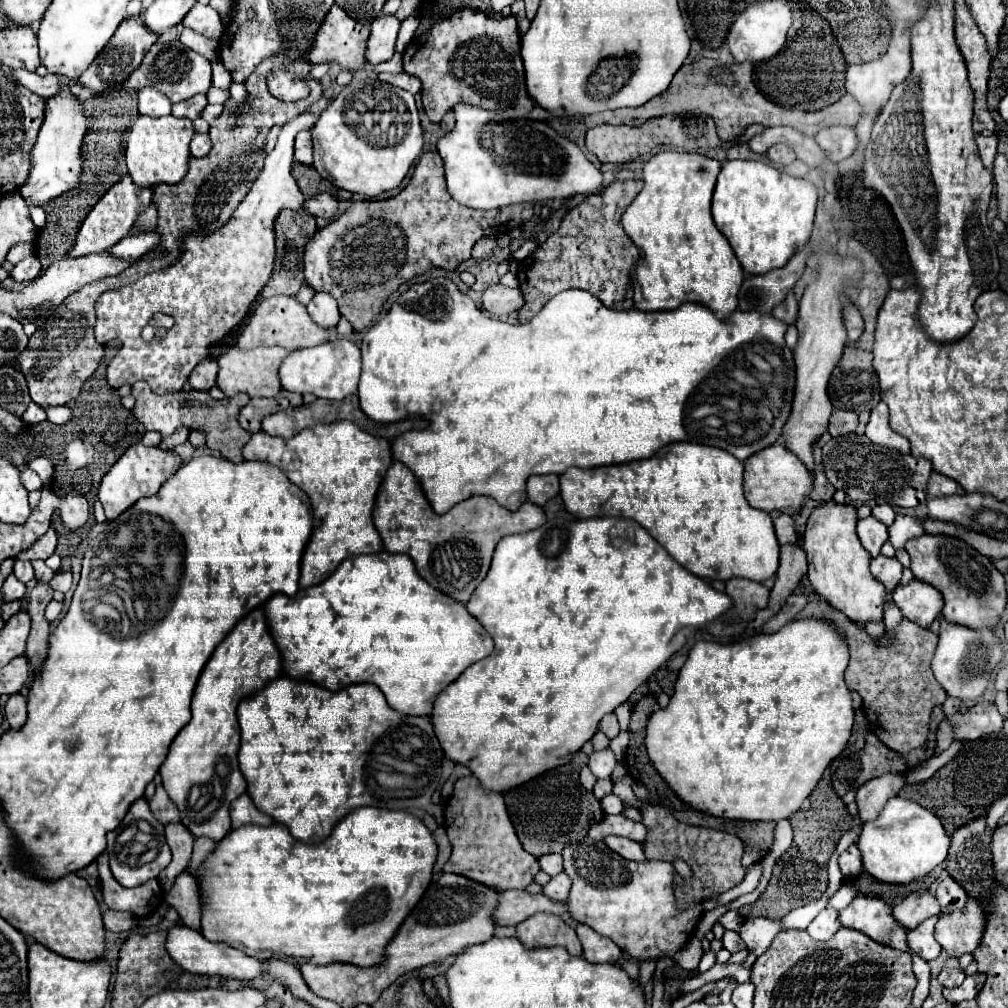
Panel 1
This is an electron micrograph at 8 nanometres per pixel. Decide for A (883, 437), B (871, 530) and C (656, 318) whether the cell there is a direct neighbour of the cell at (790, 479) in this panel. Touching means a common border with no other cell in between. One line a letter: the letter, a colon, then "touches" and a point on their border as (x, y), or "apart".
A: apart
B: apart
C: touches (760, 450)

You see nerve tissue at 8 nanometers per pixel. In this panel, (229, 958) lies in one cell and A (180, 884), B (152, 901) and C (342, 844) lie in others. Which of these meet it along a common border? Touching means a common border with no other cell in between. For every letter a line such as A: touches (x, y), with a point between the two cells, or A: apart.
A: touches (189, 927)
B: apart
C: touches (219, 941)

